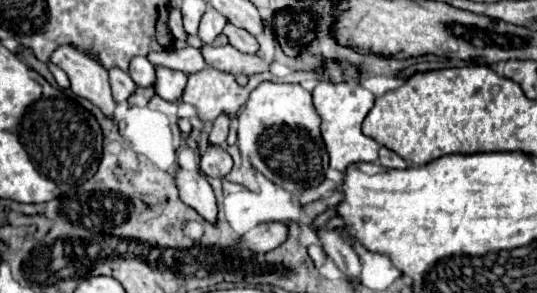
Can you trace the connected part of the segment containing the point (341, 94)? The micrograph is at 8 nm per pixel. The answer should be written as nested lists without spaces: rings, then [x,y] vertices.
[[[320,81],[316,89],[312,91],[312,97],[314,97],[316,113],[322,119],[322,139],[330,155],[330,167],[336,171],[344,171],[348,165],[358,163],[358,161],[376,163],[380,143],[376,143],[372,137],[366,137],[362,133],[362,121],[374,107],[374,95],[354,81],[350,83]]]

